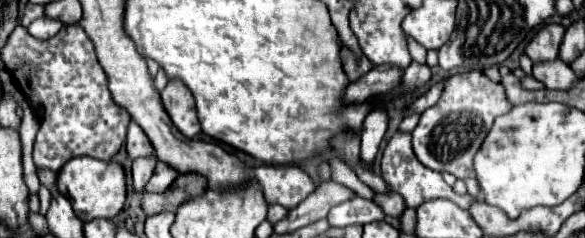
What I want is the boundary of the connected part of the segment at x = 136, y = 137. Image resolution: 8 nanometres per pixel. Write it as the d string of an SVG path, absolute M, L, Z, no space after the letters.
M132 121L130 127L128 127L126 149L128 149L130 159L146 157L146 155L152 155L152 153L154 153L154 147L152 147L150 139L146 137L146 133L142 133L142 129L140 129L140 125L138 125L136 121Z

